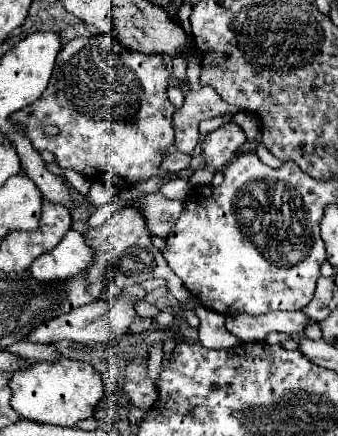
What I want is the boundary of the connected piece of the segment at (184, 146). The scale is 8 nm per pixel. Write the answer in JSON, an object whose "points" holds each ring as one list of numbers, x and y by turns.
{"points":[[187,80,189,94,183,106,173,116,175,128,175,146,177,150,191,154,199,142,199,122,225,113,235,115,239,109,223,101,211,86,205,86,194,92]]}

